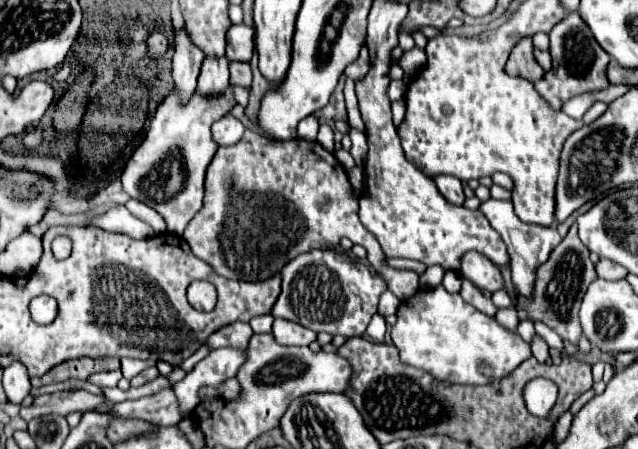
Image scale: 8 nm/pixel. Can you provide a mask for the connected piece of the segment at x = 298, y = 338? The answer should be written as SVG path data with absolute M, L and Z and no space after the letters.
M274 318L272 336L282 346L308 346L310 342L316 340L316 332L284 318Z

